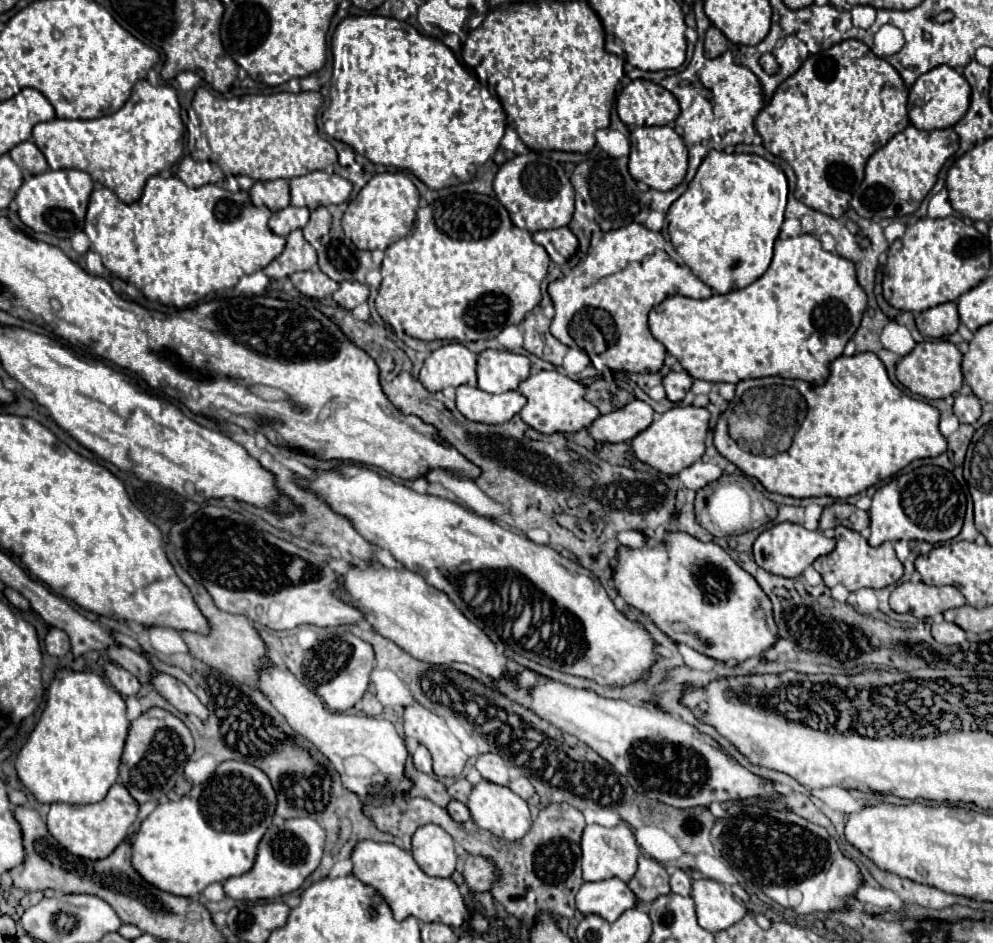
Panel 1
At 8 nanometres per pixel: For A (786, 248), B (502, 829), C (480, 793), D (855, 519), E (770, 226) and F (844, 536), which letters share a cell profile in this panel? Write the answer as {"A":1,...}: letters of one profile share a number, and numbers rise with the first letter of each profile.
{"A":1,"B":2,"C":2,"D":3,"E":4,"F":5}

